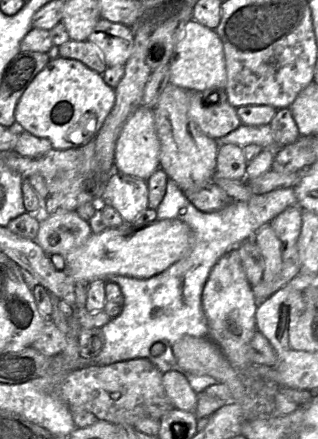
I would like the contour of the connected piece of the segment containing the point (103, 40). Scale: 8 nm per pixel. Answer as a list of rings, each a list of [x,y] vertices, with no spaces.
[[[100,18],[88,41],[99,50],[107,67],[126,64],[134,45],[130,26]]]

